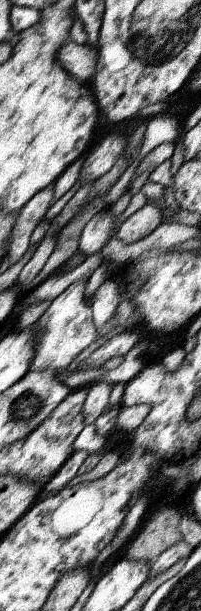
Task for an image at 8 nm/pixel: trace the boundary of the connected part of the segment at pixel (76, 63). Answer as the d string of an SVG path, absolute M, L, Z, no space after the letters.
M68 40L58 50L58 61L61 66L83 83L90 84L91 78L96 73L98 59L98 46L92 47L89 42L83 45Z

